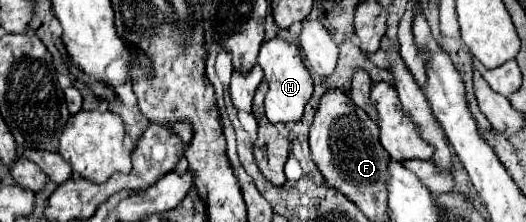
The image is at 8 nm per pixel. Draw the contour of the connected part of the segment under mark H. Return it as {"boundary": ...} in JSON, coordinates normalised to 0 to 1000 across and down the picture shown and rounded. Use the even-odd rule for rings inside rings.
{"boundary":[[[521,171],[521,180],[510,180],[498,198],[487,279],[498,297],[502,342],[513,378],[513,405],[510,405],[506,459],[502,459],[510,541],[517,559],[567,550],[578,514],[578,477],[589,459],[593,414],[597,414],[597,369],[593,369],[593,342],[578,288],[570,216],[555,189],[536,180],[536,171]]]}

